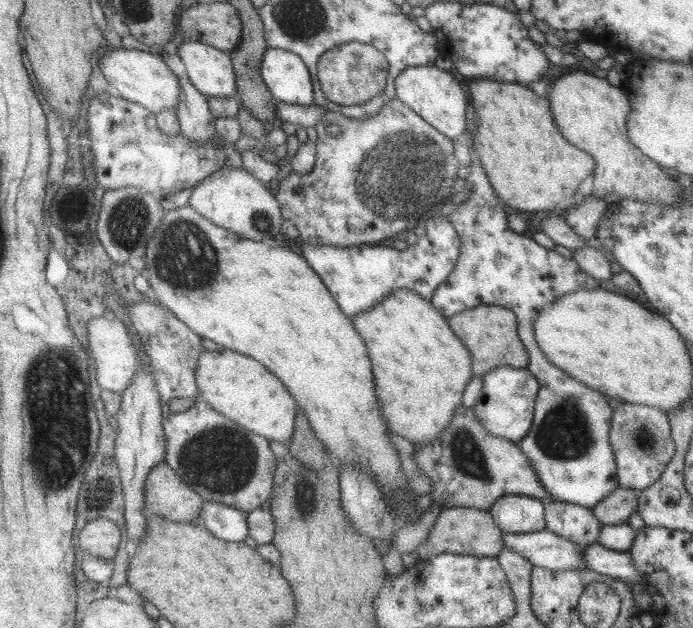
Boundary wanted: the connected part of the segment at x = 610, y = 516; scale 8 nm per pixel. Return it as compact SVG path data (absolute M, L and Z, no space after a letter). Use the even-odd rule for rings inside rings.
M621 487L608 492L594 507L591 512L602 525L625 523L629 514L636 508L638 491Z

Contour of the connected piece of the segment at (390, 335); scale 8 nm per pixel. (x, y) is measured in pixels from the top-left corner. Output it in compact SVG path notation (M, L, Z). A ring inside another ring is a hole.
M400 288L386 296L371 310L353 316L355 327L370 348L370 359L377 380L376 395L391 432L405 437L412 444L429 443L441 434L453 418L455 408L461 405L462 392L473 378L470 372L472 357L466 345L451 330L447 318L419 293L410 288Z

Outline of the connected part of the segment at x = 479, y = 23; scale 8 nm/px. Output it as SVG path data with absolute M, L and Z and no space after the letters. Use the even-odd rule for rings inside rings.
M438 2L424 7L424 16L429 22L431 34L438 37L442 56L449 58L457 74L462 78L490 79L528 86L536 80L546 80L543 73L549 66L545 54L527 35L527 28L519 21L516 13L492 4L461 4L459 2Z

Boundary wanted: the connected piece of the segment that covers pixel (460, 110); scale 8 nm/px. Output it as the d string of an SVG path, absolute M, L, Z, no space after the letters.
M423 65L406 68L396 80L397 97L447 138L455 138L465 128L467 100L461 90L461 84L453 75L449 74L449 71L439 70L434 65Z

